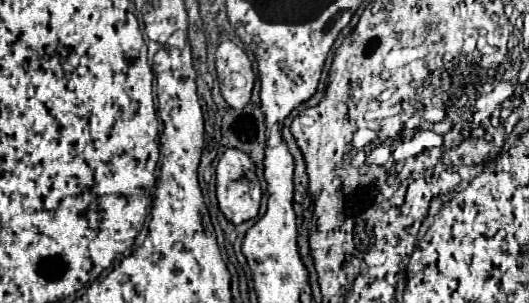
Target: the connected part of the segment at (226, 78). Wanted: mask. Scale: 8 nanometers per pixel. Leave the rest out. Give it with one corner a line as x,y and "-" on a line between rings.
223,41
215,51
215,65
223,99
229,107
241,111
251,99
255,81
247,53
233,41

